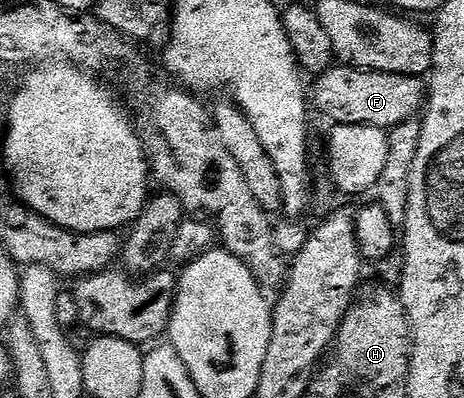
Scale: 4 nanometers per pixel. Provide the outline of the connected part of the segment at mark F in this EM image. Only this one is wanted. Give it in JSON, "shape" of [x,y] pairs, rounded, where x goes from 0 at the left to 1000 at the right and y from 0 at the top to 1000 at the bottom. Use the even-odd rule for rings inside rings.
{"shape":[[[718,163],[696,188],[677,201],[679,221],[668,221],[666,239],[675,269],[690,279],[716,312],[744,317],[804,317],[841,324],[873,304],[897,296],[914,276],[925,236],[914,201],[901,188],[849,188],[819,178],[772,178],[765,168]]]}

